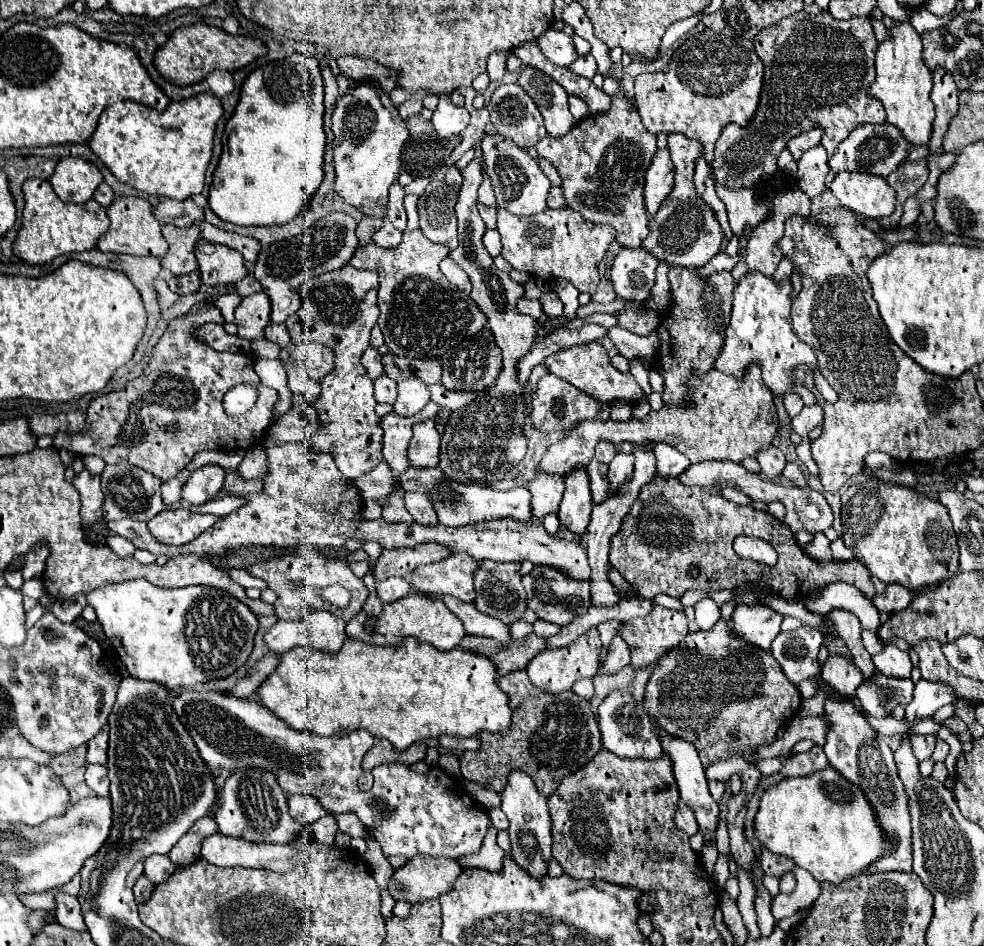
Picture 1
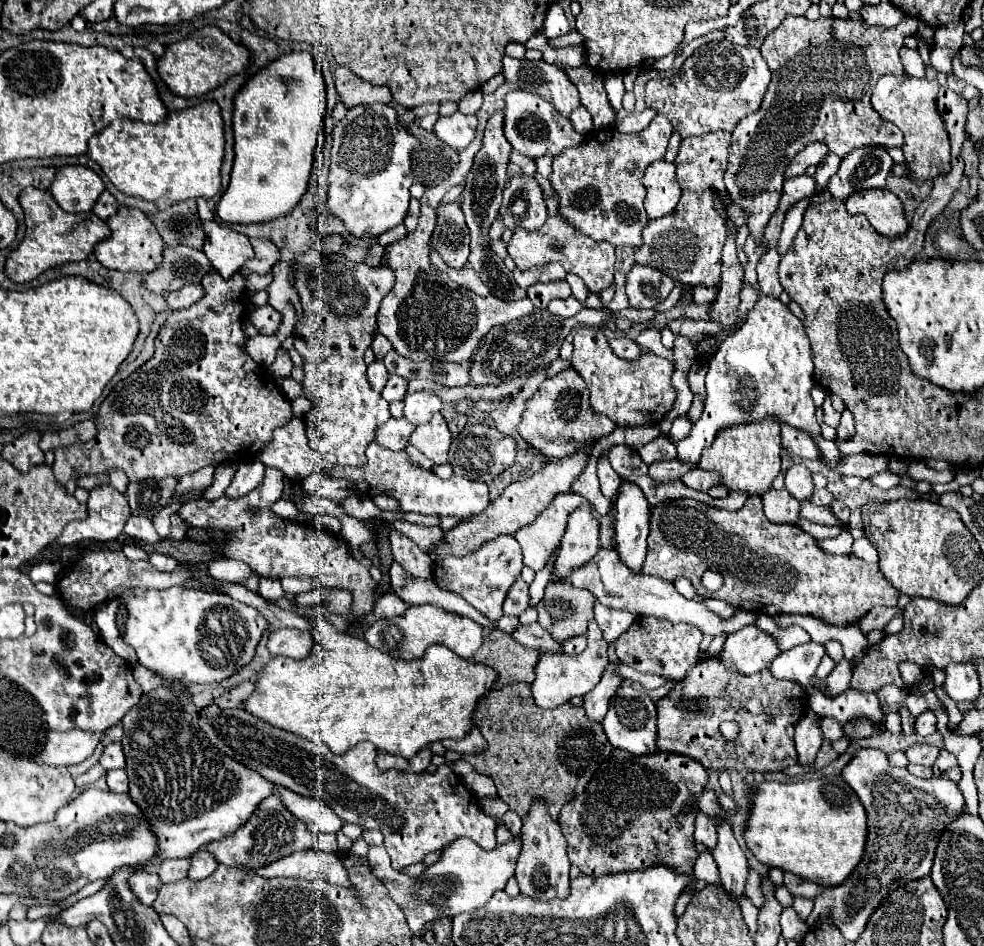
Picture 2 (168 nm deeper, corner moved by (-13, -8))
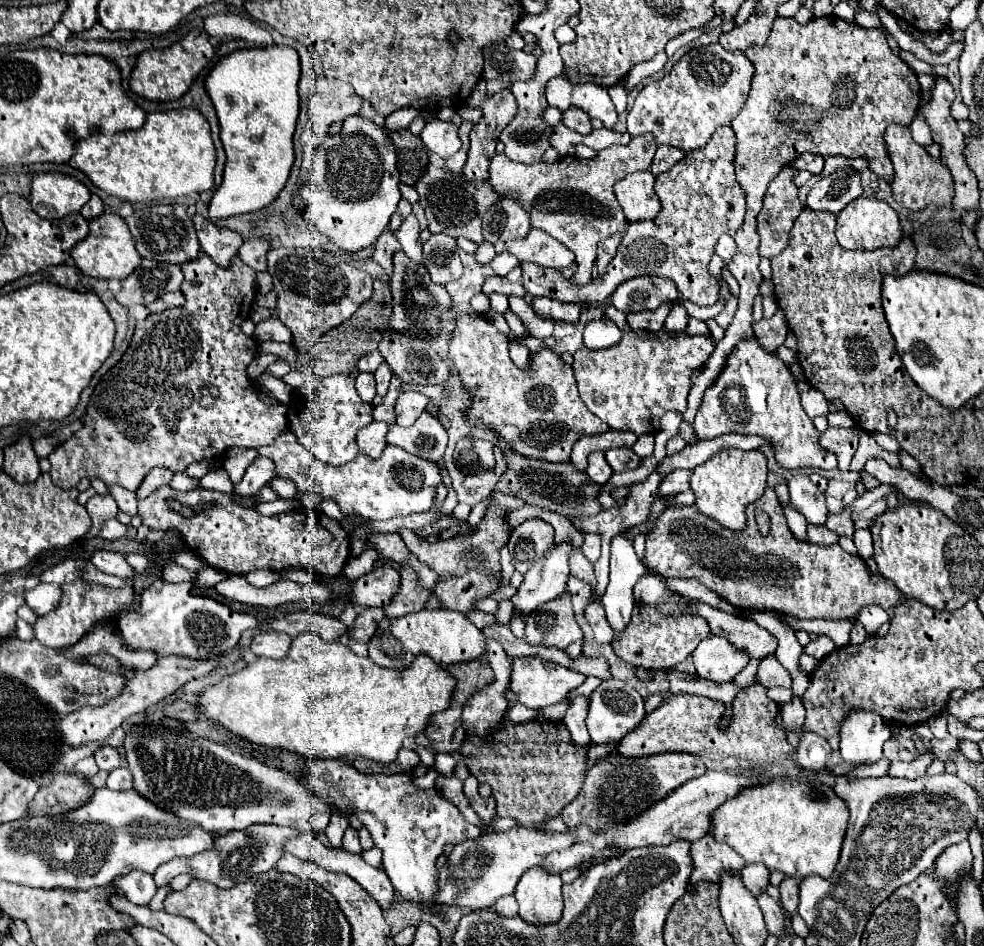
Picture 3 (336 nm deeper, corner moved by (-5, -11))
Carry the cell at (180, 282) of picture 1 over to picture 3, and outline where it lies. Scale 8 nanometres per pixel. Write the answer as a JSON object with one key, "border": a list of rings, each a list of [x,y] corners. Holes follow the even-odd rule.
{"border":[[[175,291],[175,293],[165,293],[161,295],[159,299],[155,299],[153,303],[147,305],[147,309],[151,313],[159,313],[159,311],[165,311],[165,309],[171,309],[171,307],[181,307],[185,303],[185,297],[181,291]]]}

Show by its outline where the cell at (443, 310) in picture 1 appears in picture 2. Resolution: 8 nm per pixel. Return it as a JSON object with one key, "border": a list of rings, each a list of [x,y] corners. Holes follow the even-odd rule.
{"border":[[[421,206],[421,216],[415,232],[405,240],[385,248],[381,266],[389,266],[395,272],[395,286],[381,302],[377,312],[377,330],[383,334],[393,348],[413,362],[457,362],[467,364],[481,344],[485,334],[499,324],[525,318],[533,314],[529,298],[505,304],[495,296],[477,296],[471,290],[457,286],[449,276],[431,264],[431,234],[435,228],[435,210]]]}

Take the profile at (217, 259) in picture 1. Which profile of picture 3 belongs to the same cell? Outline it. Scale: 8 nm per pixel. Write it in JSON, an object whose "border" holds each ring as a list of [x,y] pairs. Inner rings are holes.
{"border":[[[195,215],[193,217],[195,223],[195,231],[201,243],[201,249],[211,255],[211,259],[219,265],[229,265],[229,259],[239,251],[243,239],[239,233],[225,229],[225,227],[217,227],[213,221],[205,219],[203,215]]]}

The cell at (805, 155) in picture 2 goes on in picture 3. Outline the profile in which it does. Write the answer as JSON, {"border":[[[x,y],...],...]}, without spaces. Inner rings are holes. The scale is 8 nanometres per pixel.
{"border":[[[783,167],[767,189],[763,209],[757,215],[761,257],[771,259],[785,249],[793,221],[803,211],[803,205],[797,199],[797,187],[791,181],[793,175],[795,171],[791,167]]]}

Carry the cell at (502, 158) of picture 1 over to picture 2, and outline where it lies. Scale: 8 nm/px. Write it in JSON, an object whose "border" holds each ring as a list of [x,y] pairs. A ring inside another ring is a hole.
{"border":[[[515,172],[509,176],[509,184],[503,190],[501,204],[503,222],[507,228],[515,230],[519,226],[535,230],[547,220],[547,204],[543,188],[533,176]]]}

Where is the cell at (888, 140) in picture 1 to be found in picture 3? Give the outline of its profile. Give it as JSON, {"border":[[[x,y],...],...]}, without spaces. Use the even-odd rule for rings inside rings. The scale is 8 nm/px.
{"border":[[[841,167],[813,185],[807,193],[805,205],[813,211],[829,211],[837,215],[847,203],[857,199],[861,191],[859,173],[853,167]]]}

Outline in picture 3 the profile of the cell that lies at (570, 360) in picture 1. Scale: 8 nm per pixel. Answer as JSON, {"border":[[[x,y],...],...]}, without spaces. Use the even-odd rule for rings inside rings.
{"border":[[[627,329],[623,331],[623,337],[617,345],[607,347],[607,349],[587,349],[581,347],[573,355],[573,371],[577,379],[579,393],[589,407],[591,413],[595,413],[601,421],[605,421],[611,429],[617,431],[633,431],[635,435],[643,433],[655,433],[659,429],[659,421],[667,411],[677,411],[683,413],[687,409],[687,393],[691,387],[691,375],[705,363],[705,359],[713,353],[715,343],[711,333],[707,335],[689,335],[687,331],[669,331],[663,329],[665,333],[671,335],[667,341],[657,341],[657,339],[641,339],[641,329]]]}

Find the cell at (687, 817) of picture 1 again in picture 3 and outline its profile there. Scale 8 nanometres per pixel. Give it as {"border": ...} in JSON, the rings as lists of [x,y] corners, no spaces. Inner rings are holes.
{"border":[[[709,833],[693,843],[693,861],[695,869],[690,876],[691,883],[719,883],[723,873],[739,873],[745,867],[741,855],[737,855],[729,845],[717,843]]]}

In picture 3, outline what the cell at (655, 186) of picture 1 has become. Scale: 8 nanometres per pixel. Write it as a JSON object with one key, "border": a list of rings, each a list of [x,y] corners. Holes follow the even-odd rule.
{"border":[[[639,171],[613,185],[613,193],[617,195],[627,221],[653,219],[653,215],[657,215],[659,199],[653,191],[653,183],[655,177],[651,171]]]}

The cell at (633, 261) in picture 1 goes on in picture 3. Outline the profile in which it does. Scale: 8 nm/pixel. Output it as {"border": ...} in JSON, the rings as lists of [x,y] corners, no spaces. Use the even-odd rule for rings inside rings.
{"border":[[[633,277],[617,287],[611,305],[625,313],[657,309],[665,301],[677,301],[679,291],[673,281],[663,277]]]}

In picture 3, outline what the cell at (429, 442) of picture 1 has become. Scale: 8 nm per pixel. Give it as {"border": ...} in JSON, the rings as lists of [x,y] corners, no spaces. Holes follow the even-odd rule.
{"border":[[[427,411],[417,417],[411,427],[393,425],[385,437],[387,445],[397,445],[417,457],[439,463],[447,449],[447,431],[445,427]]]}

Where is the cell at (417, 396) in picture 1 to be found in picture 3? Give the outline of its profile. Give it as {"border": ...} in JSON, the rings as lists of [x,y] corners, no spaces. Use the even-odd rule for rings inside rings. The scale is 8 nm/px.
{"border":[[[405,391],[405,393],[401,393],[397,397],[397,403],[395,403],[397,425],[401,425],[401,427],[413,425],[417,415],[421,415],[421,411],[425,411],[427,401],[429,399],[423,393],[419,393],[419,391]]]}

